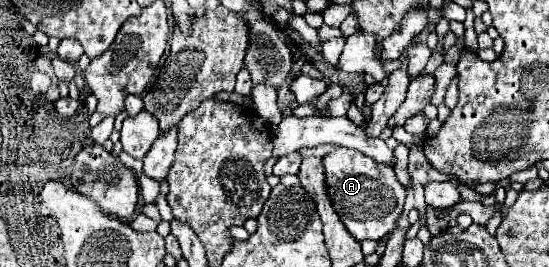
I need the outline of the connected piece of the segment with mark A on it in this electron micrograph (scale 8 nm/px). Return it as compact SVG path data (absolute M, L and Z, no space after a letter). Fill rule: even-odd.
M339 145L335 151L331 151L331 155L327 155L327 159L323 159L323 167L331 205L335 207L341 223L357 241L381 239L395 229L395 221L401 215L405 203L405 187L397 181L393 167L375 163L371 157ZM389 199L393 199L395 205L391 205Z

